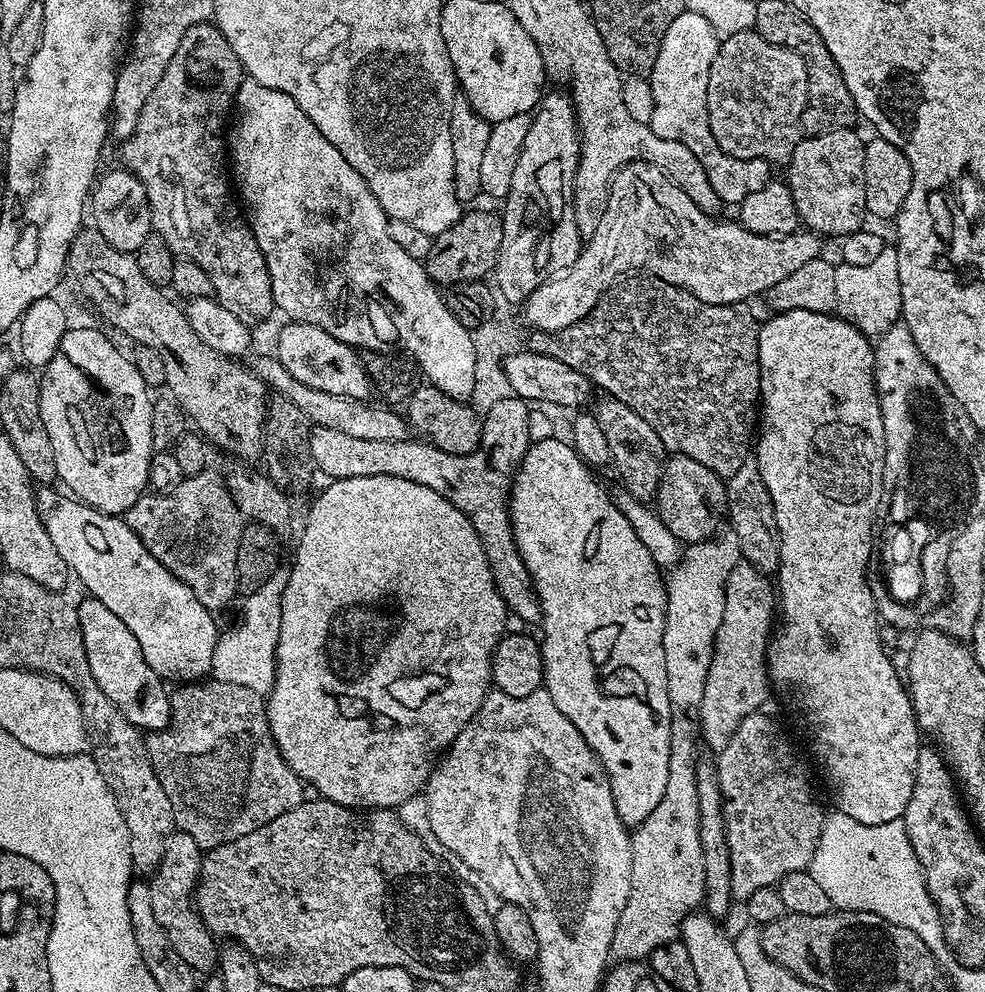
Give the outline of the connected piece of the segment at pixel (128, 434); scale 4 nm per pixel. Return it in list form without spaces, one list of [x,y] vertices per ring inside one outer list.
[[[72,326],[69,327],[68,332],[62,338],[60,348],[54,354],[54,358],[50,358],[50,362],[42,370],[39,381],[40,417],[42,418],[42,426],[46,426],[46,434],[50,434],[50,447],[54,450],[54,466],[59,483],[64,483],[69,488],[65,489],[81,504],[89,504],[91,508],[96,508],[99,512],[104,512],[108,516],[123,517],[130,510],[130,506],[134,506],[134,502],[138,502],[138,498],[145,495],[148,488],[150,457],[152,457],[154,451],[150,438],[150,414],[154,400],[153,397],[148,397],[150,389],[148,385],[142,382],[142,374],[138,374],[138,370],[125,353],[123,356],[112,345],[112,340],[106,333],[99,332],[96,328],[76,328],[76,326]]]

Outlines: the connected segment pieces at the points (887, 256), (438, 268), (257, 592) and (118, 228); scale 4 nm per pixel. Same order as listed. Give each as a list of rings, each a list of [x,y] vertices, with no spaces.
[[[885,245],[877,260],[867,266],[839,263],[834,274],[837,315],[850,322],[869,338],[878,338],[901,317],[901,283],[899,281],[898,254],[893,245]]]
[[[476,208],[473,212],[465,211],[460,221],[450,230],[434,237],[432,249],[422,263],[428,271],[428,277],[438,286],[461,284],[467,280],[484,280],[495,269],[498,250],[502,246],[501,213],[487,212],[484,208]]]
[[[266,582],[251,589],[245,596],[248,597],[244,600],[236,632],[228,636],[228,656],[221,655],[218,660],[218,668],[224,671],[219,673],[218,678],[234,686],[246,686],[246,690],[267,694],[271,692],[276,677],[276,647],[282,626],[282,596],[274,594],[274,588]]]
[[[117,166],[113,172],[108,172],[95,181],[90,193],[90,220],[95,228],[106,238],[114,250],[136,253],[138,246],[146,242],[148,236],[153,235],[152,211],[150,202],[146,198],[146,190],[142,182],[127,168]]]

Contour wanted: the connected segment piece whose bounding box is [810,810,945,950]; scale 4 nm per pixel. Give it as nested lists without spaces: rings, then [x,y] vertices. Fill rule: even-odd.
[[[829,811],[824,818],[810,871],[814,882],[818,882],[822,890],[826,890],[826,898],[830,898],[830,902],[837,909],[878,914],[878,918],[888,924],[914,930],[914,934],[918,934],[918,938],[922,938],[922,942],[926,942],[930,949],[939,950],[945,947],[944,924],[940,921],[940,912],[928,893],[928,887],[924,885],[924,871],[921,870],[918,858],[914,854],[914,846],[910,846],[903,819],[878,826],[866,826],[862,822],[854,822],[854,818],[846,814]]]

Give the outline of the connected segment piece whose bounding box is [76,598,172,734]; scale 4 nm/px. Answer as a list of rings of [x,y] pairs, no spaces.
[[[84,598],[76,604],[78,626],[82,630],[82,642],[86,642],[86,662],[90,662],[90,671],[94,674],[94,682],[102,686],[102,694],[122,710],[122,714],[135,728],[151,734],[160,731],[168,724],[172,715],[172,701],[169,689],[162,677],[150,670],[146,658],[142,658],[142,646],[138,646],[138,638],[130,634],[126,622],[113,614],[102,602]]]

